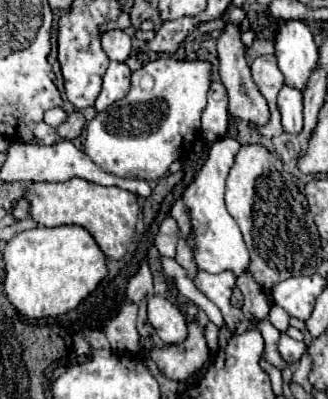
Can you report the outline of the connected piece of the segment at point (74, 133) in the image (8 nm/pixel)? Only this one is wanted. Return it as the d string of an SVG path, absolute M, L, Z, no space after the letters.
M73 111L71 115L67 115L67 119L55 131L57 131L57 135L61 139L69 139L71 141L71 139L79 137L83 125L85 125L85 117L79 111Z

